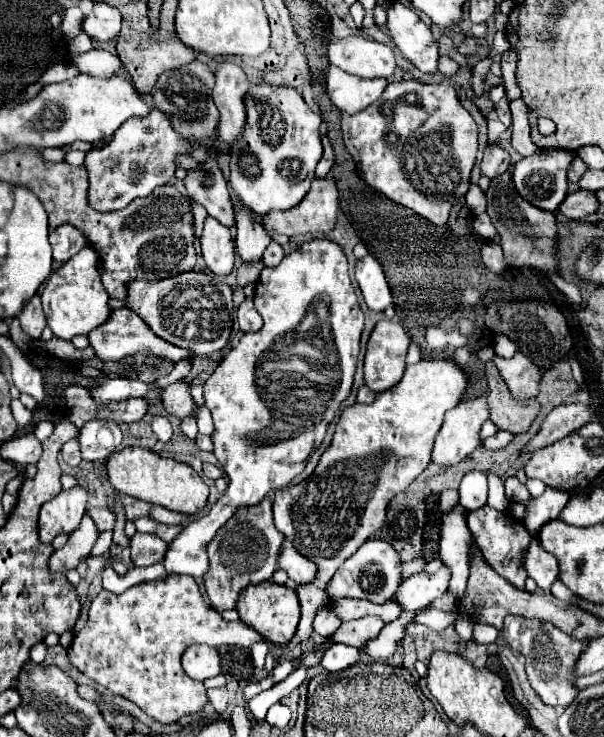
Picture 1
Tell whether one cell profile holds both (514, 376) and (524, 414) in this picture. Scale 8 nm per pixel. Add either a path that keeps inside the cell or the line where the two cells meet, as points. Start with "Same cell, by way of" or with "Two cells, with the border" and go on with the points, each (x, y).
Two cells, with the border (500, 375), (502, 376), (502, 379), (506, 382), (507, 388), (510, 388), (511, 396), (514, 396), (517, 400), (536, 398)

